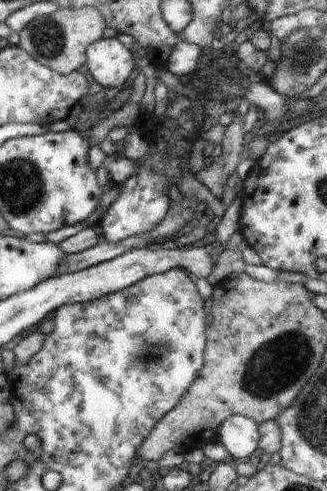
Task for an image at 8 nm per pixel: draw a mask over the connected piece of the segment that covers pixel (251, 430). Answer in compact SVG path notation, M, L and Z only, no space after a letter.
M241 414L232 415L219 426L216 442L225 445L230 453L231 460L240 457L250 457L251 453L258 448L261 435L258 424L249 416Z

